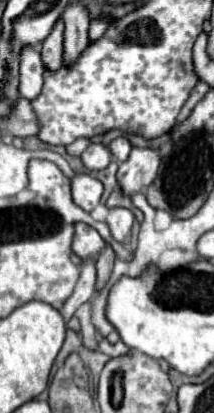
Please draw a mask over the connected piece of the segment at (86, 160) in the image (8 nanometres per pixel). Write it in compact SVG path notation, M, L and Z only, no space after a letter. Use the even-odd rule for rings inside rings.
M91 144L91 146L81 154L81 160L83 160L83 164L85 164L89 170L93 170L93 172L103 170L103 168L107 168L107 166L113 162L111 152L109 152L109 148L107 148L105 144Z

